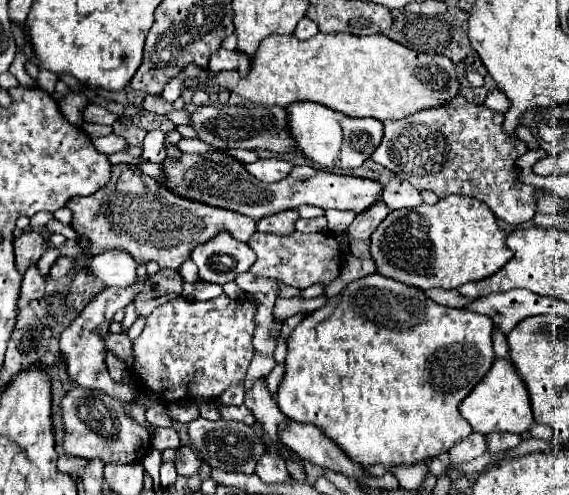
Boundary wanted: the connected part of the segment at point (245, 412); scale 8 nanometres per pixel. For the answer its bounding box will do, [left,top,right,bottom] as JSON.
[216,402,254,424]

